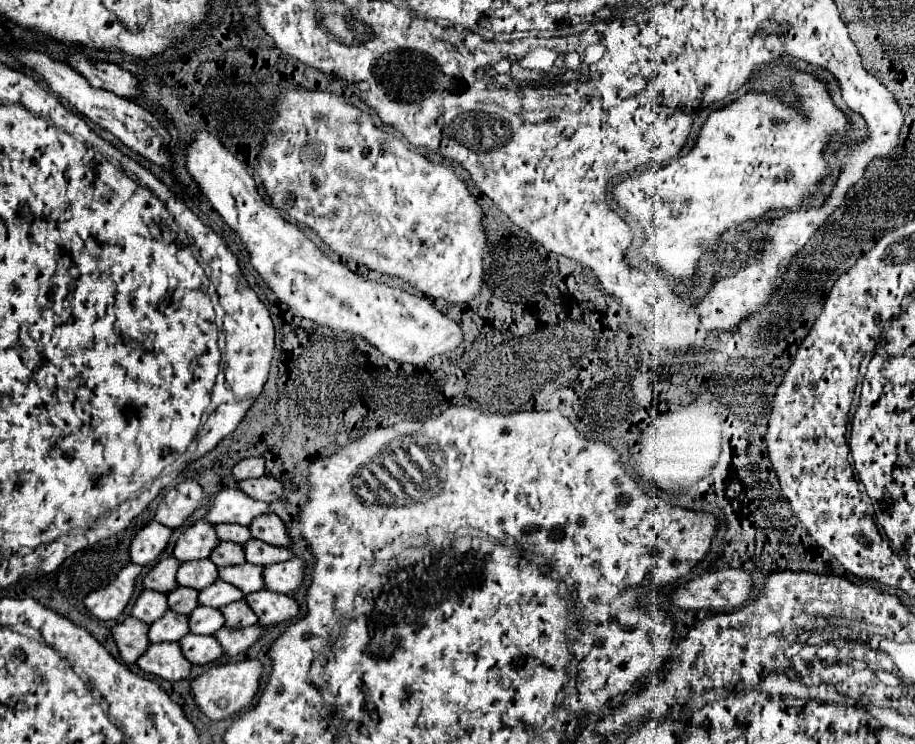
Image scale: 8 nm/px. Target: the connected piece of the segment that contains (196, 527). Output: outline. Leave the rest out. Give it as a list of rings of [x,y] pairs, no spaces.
[[[195,521],[189,525],[177,539],[173,555],[179,561],[191,561],[191,559],[207,559],[209,553],[217,547],[219,539],[213,531],[213,525],[207,521]]]

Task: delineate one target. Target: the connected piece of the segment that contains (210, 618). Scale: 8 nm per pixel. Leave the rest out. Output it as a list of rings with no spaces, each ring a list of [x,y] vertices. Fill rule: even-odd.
[[[197,607],[189,615],[189,631],[207,631],[201,635],[213,635],[217,629],[221,629],[225,623],[219,609],[213,607]]]

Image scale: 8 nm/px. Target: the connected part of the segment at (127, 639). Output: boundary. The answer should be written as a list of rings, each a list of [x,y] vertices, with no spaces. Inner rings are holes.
[[[127,617],[125,621],[111,627],[111,635],[113,635],[119,655],[125,663],[135,663],[137,657],[147,649],[147,645],[149,645],[147,629],[149,629],[147,623],[133,619],[133,617]]]

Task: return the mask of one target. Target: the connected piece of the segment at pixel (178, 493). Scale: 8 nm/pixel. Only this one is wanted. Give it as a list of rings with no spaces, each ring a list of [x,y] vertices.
[[[183,481],[163,497],[157,507],[155,521],[167,527],[179,527],[201,505],[201,499],[201,485],[197,481]]]

